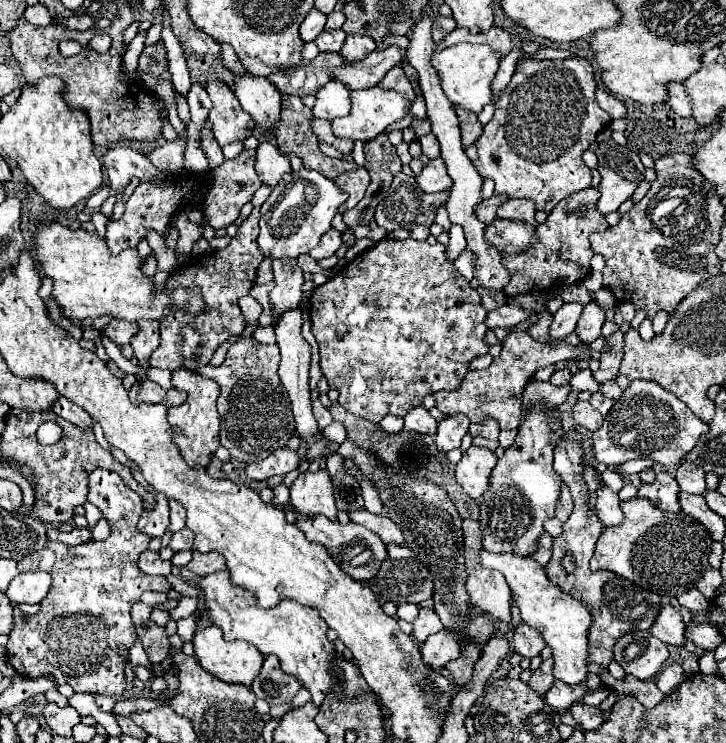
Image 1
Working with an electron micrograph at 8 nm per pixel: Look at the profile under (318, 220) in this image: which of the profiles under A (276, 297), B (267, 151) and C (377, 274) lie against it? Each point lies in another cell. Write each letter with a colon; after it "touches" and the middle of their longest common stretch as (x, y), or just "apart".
A: touches (284, 257)
B: touches (282, 178)
C: apart

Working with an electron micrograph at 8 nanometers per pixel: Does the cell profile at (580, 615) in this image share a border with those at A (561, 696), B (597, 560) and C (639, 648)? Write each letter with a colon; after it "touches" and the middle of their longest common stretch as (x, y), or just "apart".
A: touches (568, 683)
B: apart
C: apart

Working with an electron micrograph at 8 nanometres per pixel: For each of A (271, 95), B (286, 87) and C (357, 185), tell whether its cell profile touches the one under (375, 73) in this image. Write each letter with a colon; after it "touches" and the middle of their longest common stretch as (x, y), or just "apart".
A: apart
B: touches (336, 66)
C: apart

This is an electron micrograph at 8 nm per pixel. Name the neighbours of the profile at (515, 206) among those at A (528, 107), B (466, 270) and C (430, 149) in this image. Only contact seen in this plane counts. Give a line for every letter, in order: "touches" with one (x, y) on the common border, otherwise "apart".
A: touches (527, 199)
B: apart
C: apart

